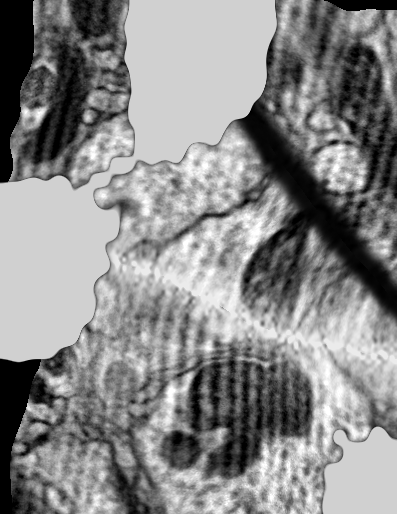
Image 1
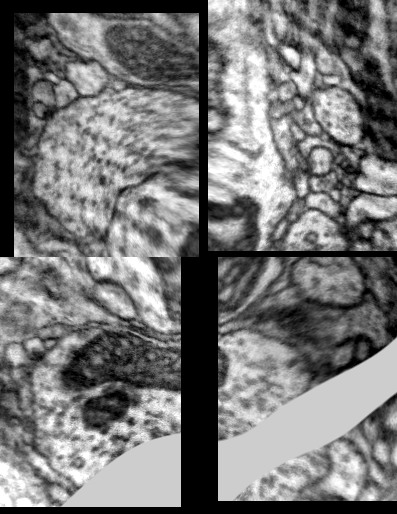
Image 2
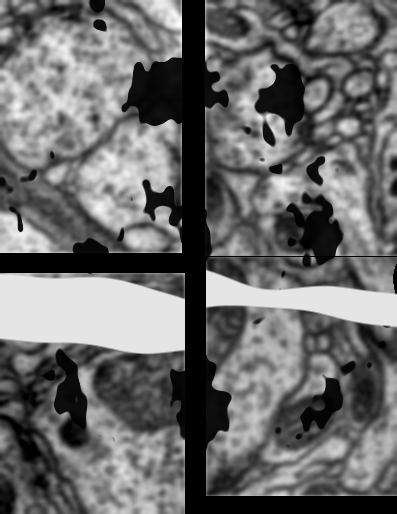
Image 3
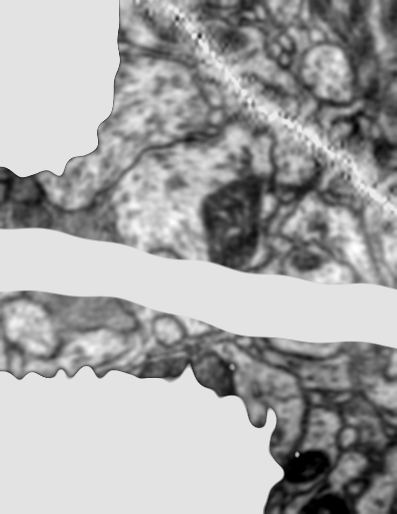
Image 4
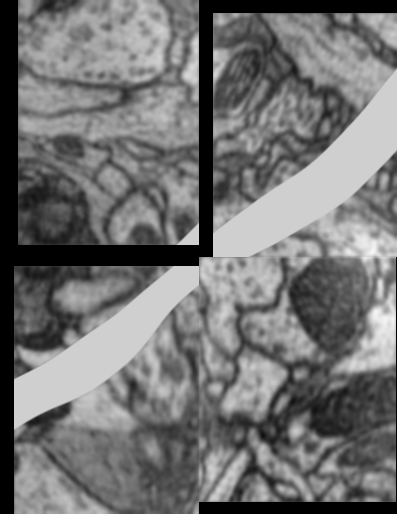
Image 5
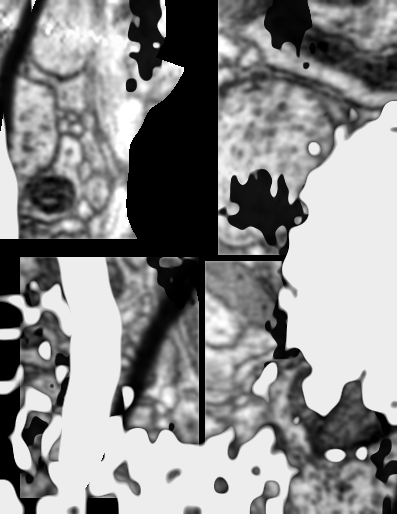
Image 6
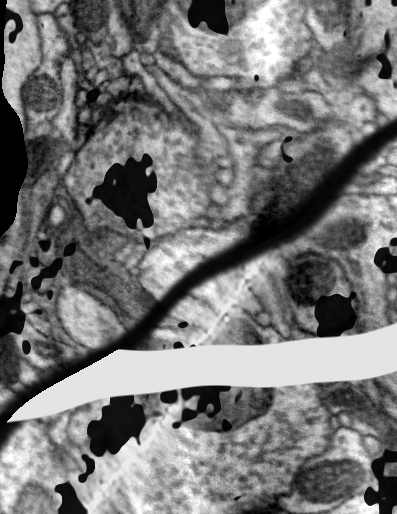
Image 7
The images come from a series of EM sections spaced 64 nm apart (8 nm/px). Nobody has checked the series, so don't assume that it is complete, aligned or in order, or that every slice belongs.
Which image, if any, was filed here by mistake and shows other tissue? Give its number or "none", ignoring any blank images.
5

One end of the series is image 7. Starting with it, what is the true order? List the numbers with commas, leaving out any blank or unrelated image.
7, 3, 6, 4, 1, 2

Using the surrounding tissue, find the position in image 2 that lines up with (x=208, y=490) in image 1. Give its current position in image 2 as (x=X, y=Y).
(x=81, y=429)

